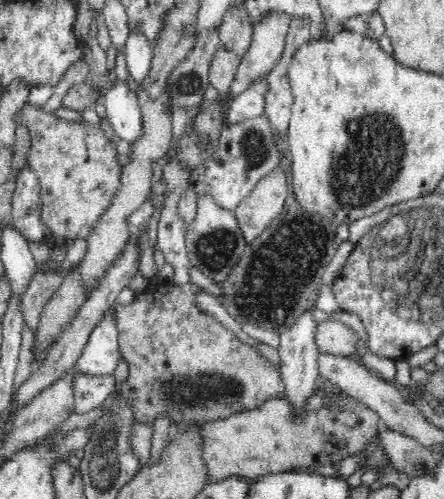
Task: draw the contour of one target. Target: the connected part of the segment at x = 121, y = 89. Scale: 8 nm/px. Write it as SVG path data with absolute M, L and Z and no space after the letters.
M117 79L104 92L108 122L116 135L131 142L141 134L141 112L138 97L129 90L129 85Z

